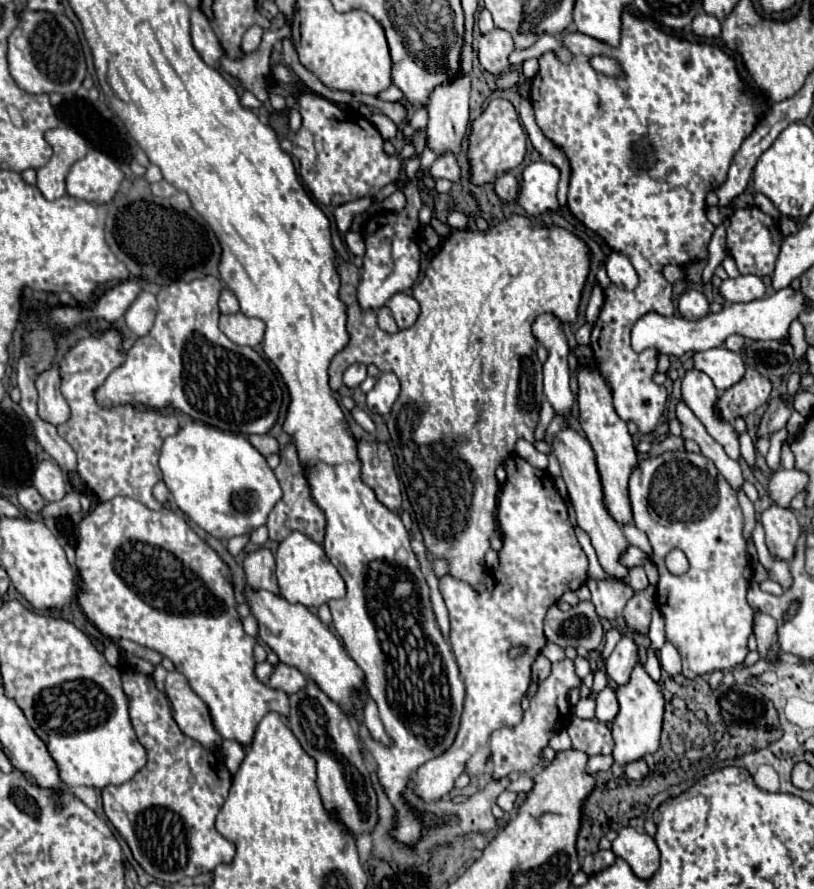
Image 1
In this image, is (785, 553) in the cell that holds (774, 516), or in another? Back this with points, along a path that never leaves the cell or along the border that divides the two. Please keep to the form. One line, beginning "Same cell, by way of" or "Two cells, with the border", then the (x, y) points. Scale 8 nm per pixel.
Same cell, by way of (768, 521)

